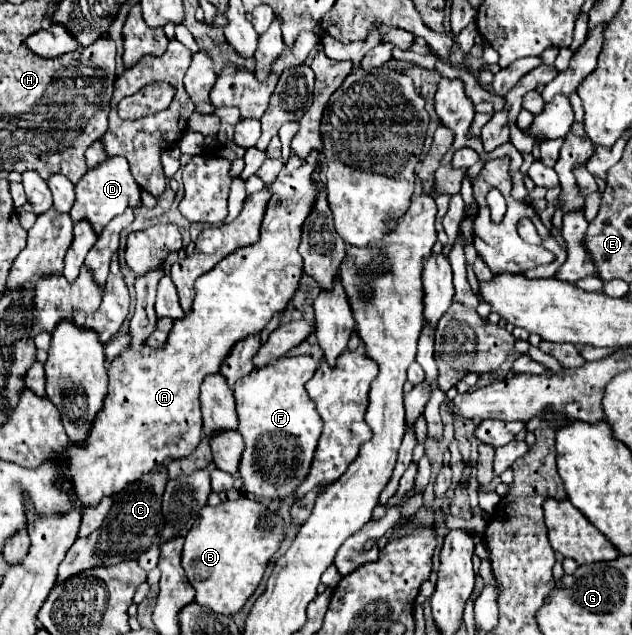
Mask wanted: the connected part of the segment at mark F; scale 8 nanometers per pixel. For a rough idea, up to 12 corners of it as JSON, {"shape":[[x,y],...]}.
{"shape":[[281,357],[235,383],[239,477],[285,499],[309,475],[317,361]]}

